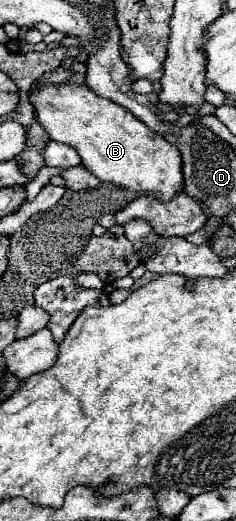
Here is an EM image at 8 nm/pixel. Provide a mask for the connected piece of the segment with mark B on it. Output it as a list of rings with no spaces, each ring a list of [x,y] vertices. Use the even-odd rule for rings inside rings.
[[[43,85],[33,93],[31,105],[37,111],[37,121],[45,127],[51,139],[75,147],[81,163],[99,181],[107,181],[159,201],[171,201],[183,191],[181,155],[177,147],[163,135],[149,131],[149,127],[121,105],[99,97],[87,85]]]

